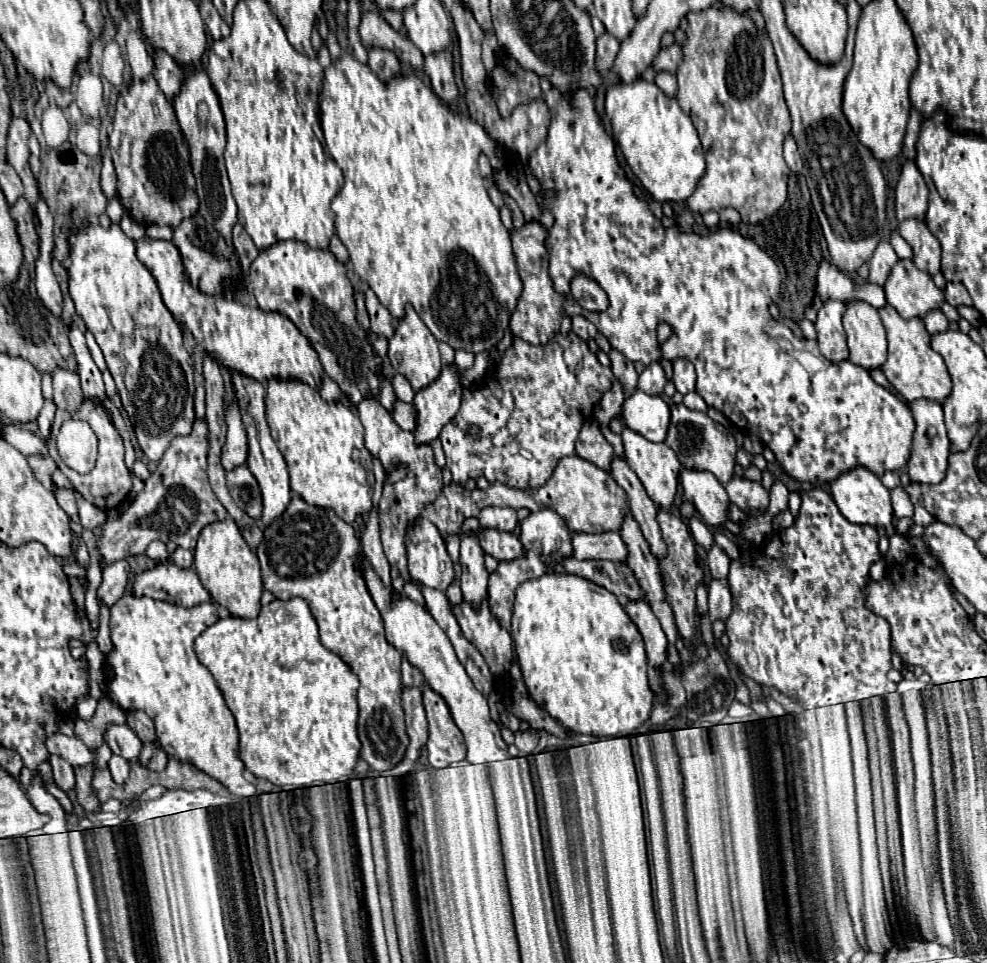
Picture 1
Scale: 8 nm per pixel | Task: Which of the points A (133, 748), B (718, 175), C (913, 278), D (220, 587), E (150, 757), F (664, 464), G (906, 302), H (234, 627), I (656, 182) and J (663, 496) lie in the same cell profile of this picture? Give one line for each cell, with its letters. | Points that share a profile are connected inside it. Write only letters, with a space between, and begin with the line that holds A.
A
B
C G
D
E
F J
H
I

